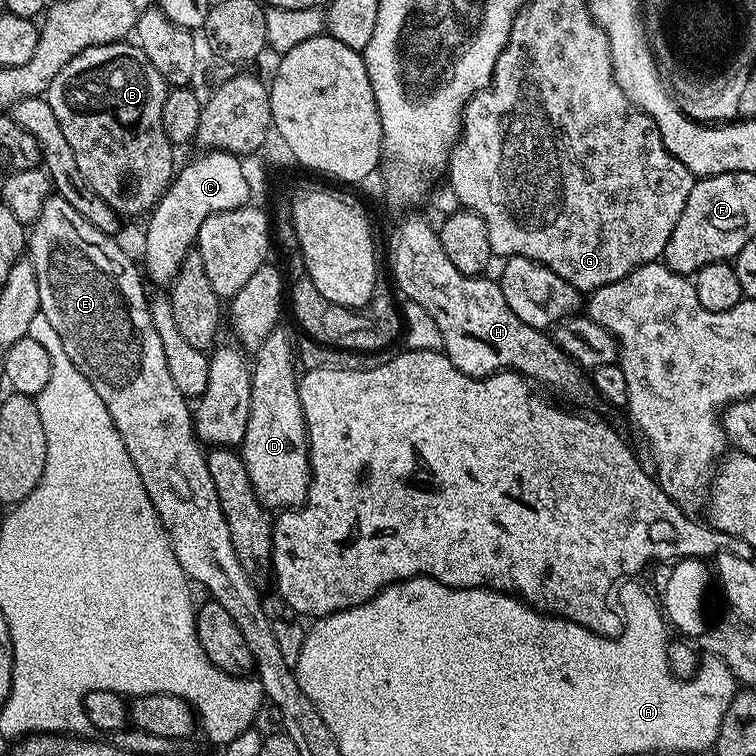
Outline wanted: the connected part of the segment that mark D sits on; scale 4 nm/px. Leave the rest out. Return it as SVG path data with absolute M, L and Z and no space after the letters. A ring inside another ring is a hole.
M277 326L270 334L266 334L262 346L254 349L254 363L251 365L250 422L246 422L244 443L238 448L250 474L250 482L264 507L269 510L291 510L303 504L308 499L308 483L312 480L312 467L308 461L308 431L302 414L298 371L296 372L295 367L297 368L294 363L293 337L288 337L283 332L283 327Z

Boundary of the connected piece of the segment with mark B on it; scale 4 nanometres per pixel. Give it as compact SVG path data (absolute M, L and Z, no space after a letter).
M132 42L99 44L82 50L82 54L78 54L73 60L66 62L66 66L62 66L62 70L58 70L58 74L48 87L46 93L48 105L50 110L54 110L54 118L58 118L58 126L62 126L62 138L66 138L66 142L70 142L70 150L74 150L74 162L78 162L78 170L82 170L82 178L88 183L88 187L94 190L94 194L98 194L98 198L102 198L102 202L109 204L121 217L140 215L143 217L145 214L151 213L163 198L164 191L172 184L173 175L177 171L178 163L176 164L176 156L172 153L174 145L166 134L162 122L162 110L169 91L170 85L158 70L158 66L154 66L154 62L150 62L150 58L143 50Z

